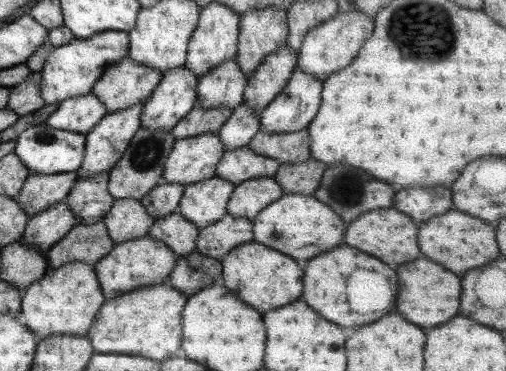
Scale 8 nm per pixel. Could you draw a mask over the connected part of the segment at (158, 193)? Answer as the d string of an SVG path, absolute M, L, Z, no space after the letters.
M161 182L154 186L138 201L145 208L148 216L155 219L164 218L178 208L184 185Z

